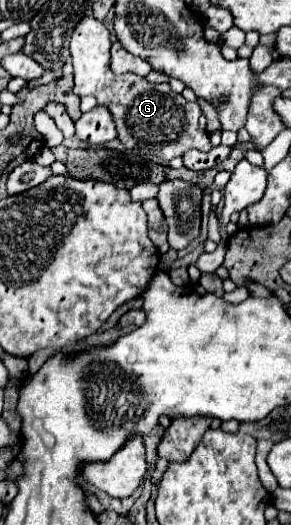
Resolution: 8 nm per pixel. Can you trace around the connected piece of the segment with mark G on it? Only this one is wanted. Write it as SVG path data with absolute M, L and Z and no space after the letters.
M82 17L70 39L70 55L74 65L74 93L78 97L92 95L98 99L98 105L112 111L120 143L136 155L162 165L168 165L174 157L182 157L188 149L210 151L210 137L198 127L202 115L200 105L174 93L168 83L152 85L144 77L132 73L114 75L110 71L110 45L106 25L94 17Z

